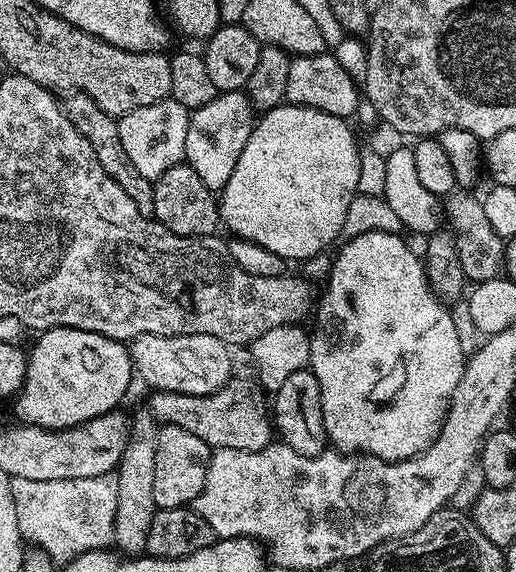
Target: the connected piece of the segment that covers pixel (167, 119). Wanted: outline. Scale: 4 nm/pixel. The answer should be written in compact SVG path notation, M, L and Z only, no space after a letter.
M165 98L163 102L148 104L118 118L120 144L124 144L124 156L140 172L140 176L151 180L164 176L168 168L183 165L188 140L188 124L191 111L184 108L175 98Z

